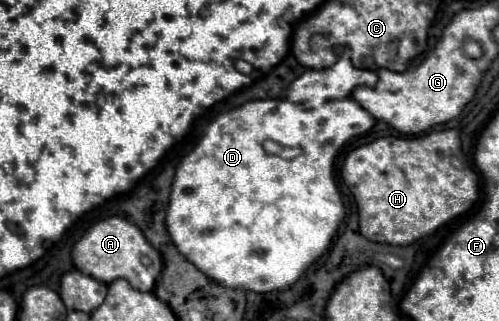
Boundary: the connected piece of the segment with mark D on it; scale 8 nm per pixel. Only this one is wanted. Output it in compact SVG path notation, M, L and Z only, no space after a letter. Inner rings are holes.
M351 98L331 100L313 110L301 110L287 100L251 100L217 116L175 172L165 218L171 242L203 274L227 288L265 294L293 286L323 256L345 218L345 206L333 180L335 156L347 140L365 134L373 124L371 114ZM265 140L281 146L309 146L309 154L293 160L269 156L263 150Z

